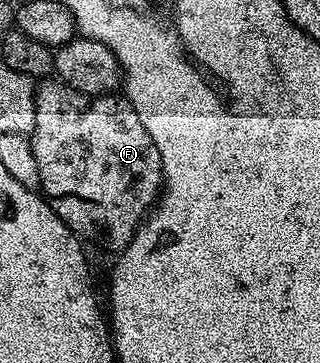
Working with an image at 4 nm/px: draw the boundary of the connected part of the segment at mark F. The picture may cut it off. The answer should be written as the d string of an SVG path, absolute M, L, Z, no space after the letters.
M50 82L39 83L34 93L36 122L34 123L33 130L28 134L30 145L32 146L32 154L36 156L36 170L40 170L40 178L42 179L40 185L41 195L48 201L51 210L79 237L98 236L103 232L106 235L108 247L115 248L115 250L124 249L134 240L134 235L138 233L138 225L146 219L162 191L162 159L160 158L160 150L156 146L156 142L152 142L148 130L144 130L144 122L140 122L136 110L130 105L125 95L107 94L89 97L83 94L83 92L72 90L61 82L53 82L54 84L46 83Z

